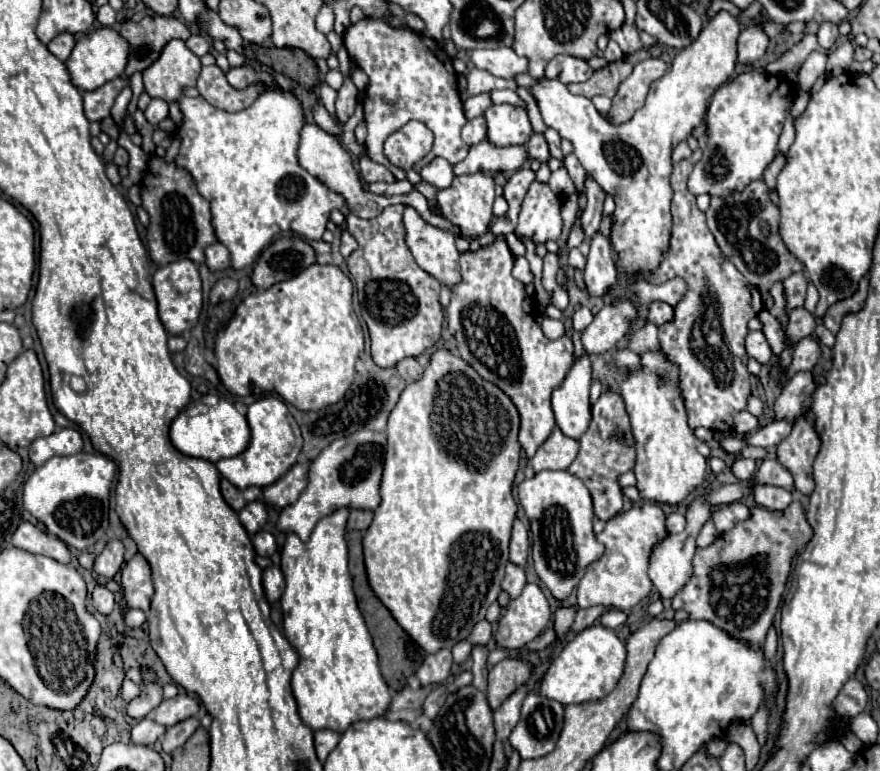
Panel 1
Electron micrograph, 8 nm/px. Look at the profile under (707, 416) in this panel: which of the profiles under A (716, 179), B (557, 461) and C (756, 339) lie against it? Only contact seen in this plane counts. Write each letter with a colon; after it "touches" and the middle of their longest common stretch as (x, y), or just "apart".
A: touches (696, 163)
B: apart
C: touches (745, 345)

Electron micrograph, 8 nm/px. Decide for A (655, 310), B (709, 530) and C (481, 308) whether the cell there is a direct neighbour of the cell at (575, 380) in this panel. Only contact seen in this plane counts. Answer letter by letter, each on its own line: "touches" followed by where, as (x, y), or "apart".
A: apart
B: apart
C: touches (562, 383)

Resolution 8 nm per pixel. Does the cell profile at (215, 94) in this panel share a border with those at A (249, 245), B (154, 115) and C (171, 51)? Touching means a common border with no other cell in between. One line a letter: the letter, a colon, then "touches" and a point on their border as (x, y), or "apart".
A: touches (232, 111)
B: apart
C: touches (199, 75)

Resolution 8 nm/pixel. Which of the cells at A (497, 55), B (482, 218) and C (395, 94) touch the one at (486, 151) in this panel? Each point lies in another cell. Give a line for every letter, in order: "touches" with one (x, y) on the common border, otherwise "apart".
A: apart
B: touches (472, 173)
C: touches (464, 158)

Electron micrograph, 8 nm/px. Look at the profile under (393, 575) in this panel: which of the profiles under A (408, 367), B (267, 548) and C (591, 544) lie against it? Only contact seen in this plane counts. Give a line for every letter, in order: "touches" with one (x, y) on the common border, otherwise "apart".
A: touches (420, 378)
B: apart
C: touches (516, 497)

